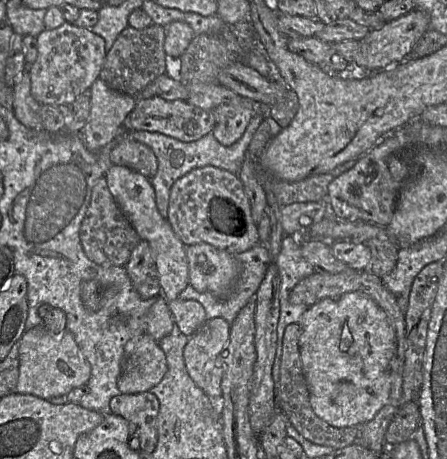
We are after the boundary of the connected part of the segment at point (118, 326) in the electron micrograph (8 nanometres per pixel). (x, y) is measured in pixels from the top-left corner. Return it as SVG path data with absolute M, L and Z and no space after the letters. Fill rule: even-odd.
M78 239L78 245L73 244L75 250L70 250L75 266L72 273L62 284L59 300L67 300L66 305L58 306L66 314L66 328L74 339L91 366L91 375L86 386L86 394L79 404L89 410L96 411L103 416L110 414L110 400L119 395L117 383L122 372L122 359L126 343L134 336L145 333L145 316L149 308L156 301L155 297L143 299L134 289L125 266L103 266L91 261L85 254ZM94 280L102 284L105 290L104 305L97 311L88 310L81 299L81 285L85 281Z

